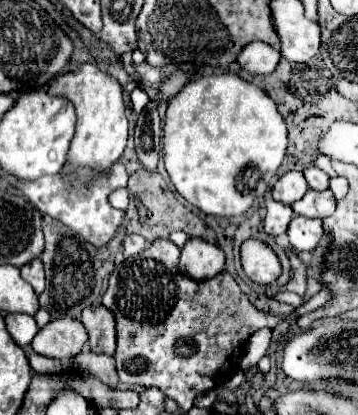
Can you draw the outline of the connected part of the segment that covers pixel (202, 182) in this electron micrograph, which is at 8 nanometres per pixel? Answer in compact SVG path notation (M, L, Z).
M211 74L187 82L169 102L163 122L161 156L175 190L193 206L213 216L239 216L265 194L287 150L287 126L271 96L237 74Z

